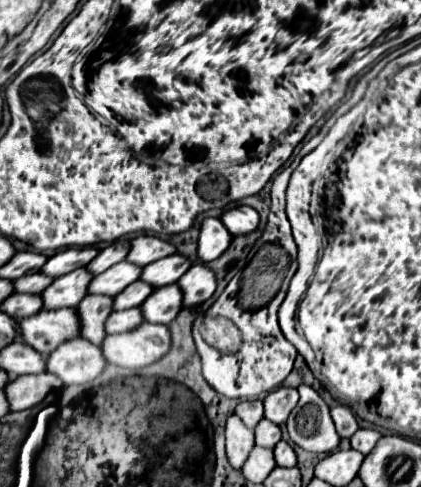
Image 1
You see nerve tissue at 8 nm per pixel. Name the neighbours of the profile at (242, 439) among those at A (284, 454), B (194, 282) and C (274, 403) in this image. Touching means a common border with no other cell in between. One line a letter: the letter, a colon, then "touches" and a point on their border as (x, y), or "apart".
A: apart
B: apart
C: apart

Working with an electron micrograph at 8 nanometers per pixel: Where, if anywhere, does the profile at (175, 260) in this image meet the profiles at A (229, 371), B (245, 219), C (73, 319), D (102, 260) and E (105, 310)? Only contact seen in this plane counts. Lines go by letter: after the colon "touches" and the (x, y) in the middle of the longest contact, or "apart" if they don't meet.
A: apart
B: apart
C: apart
D: apart
E: apart

